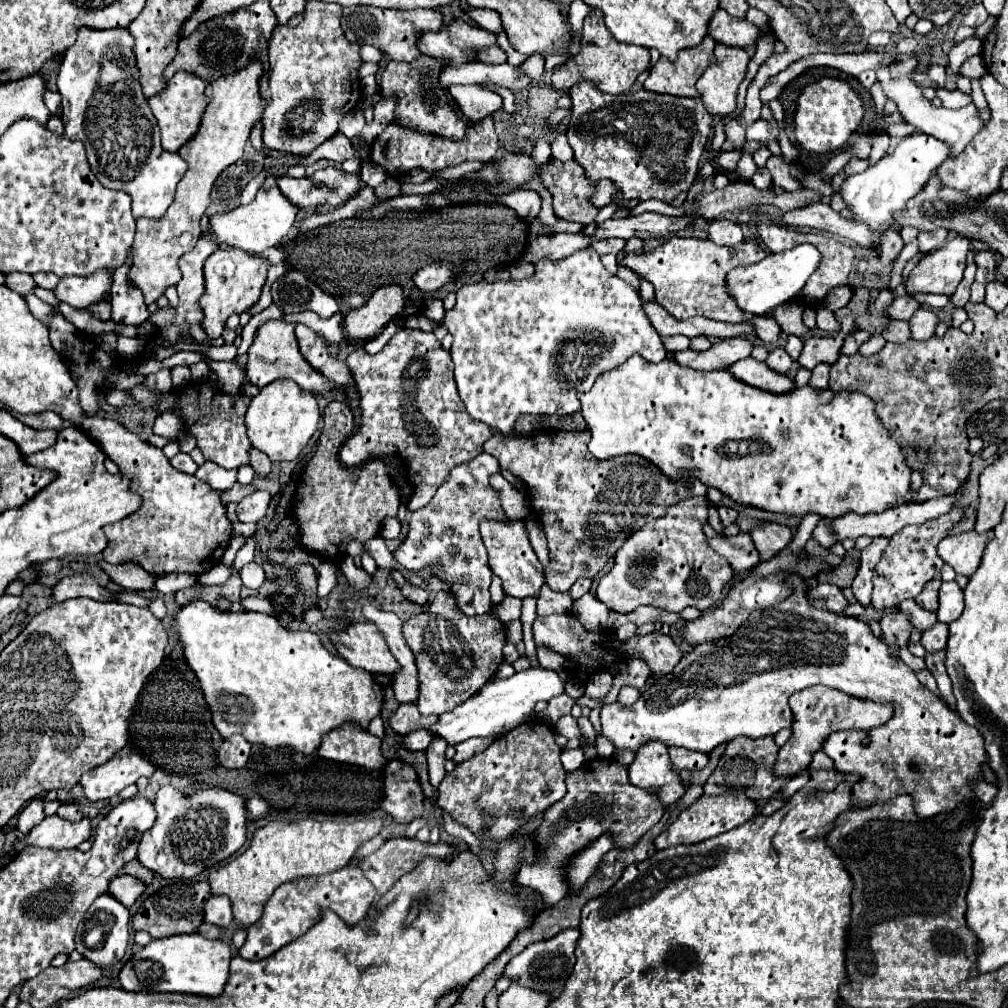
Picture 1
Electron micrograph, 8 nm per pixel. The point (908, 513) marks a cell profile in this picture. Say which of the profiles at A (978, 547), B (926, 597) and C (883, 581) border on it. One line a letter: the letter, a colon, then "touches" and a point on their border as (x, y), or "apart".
A: apart
B: apart
C: touches (923, 522)

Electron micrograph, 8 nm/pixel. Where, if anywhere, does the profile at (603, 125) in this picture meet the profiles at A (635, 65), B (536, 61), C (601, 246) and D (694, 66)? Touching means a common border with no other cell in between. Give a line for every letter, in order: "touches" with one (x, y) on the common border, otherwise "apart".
A: touches (597, 87)
B: apart
C: apart
D: touches (670, 94)

